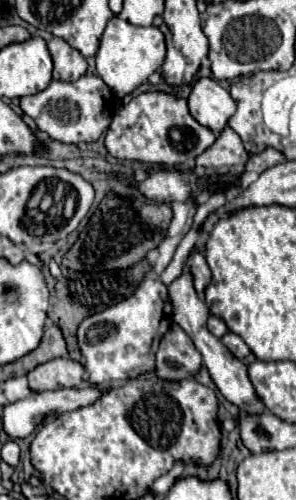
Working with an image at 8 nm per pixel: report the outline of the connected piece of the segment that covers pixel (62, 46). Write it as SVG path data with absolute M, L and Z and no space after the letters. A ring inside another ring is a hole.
M51 38L47 42L51 58L53 58L53 78L63 82L73 82L87 70L87 60L81 56L79 50L71 48L61 38Z

